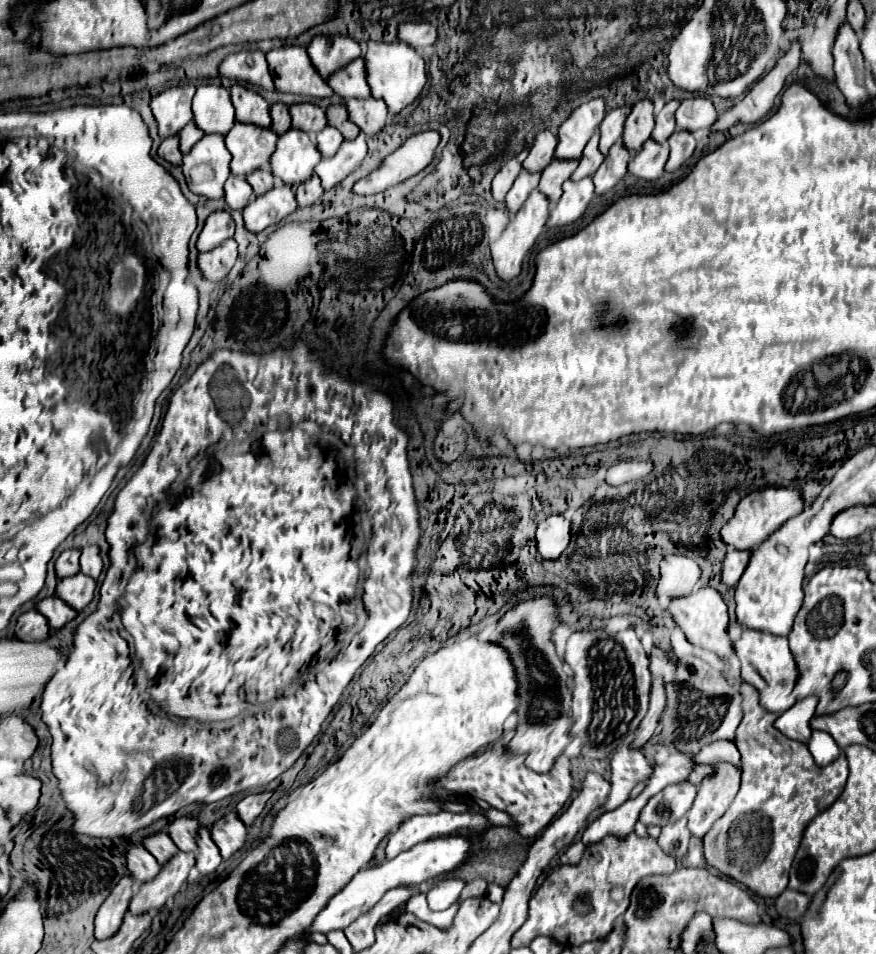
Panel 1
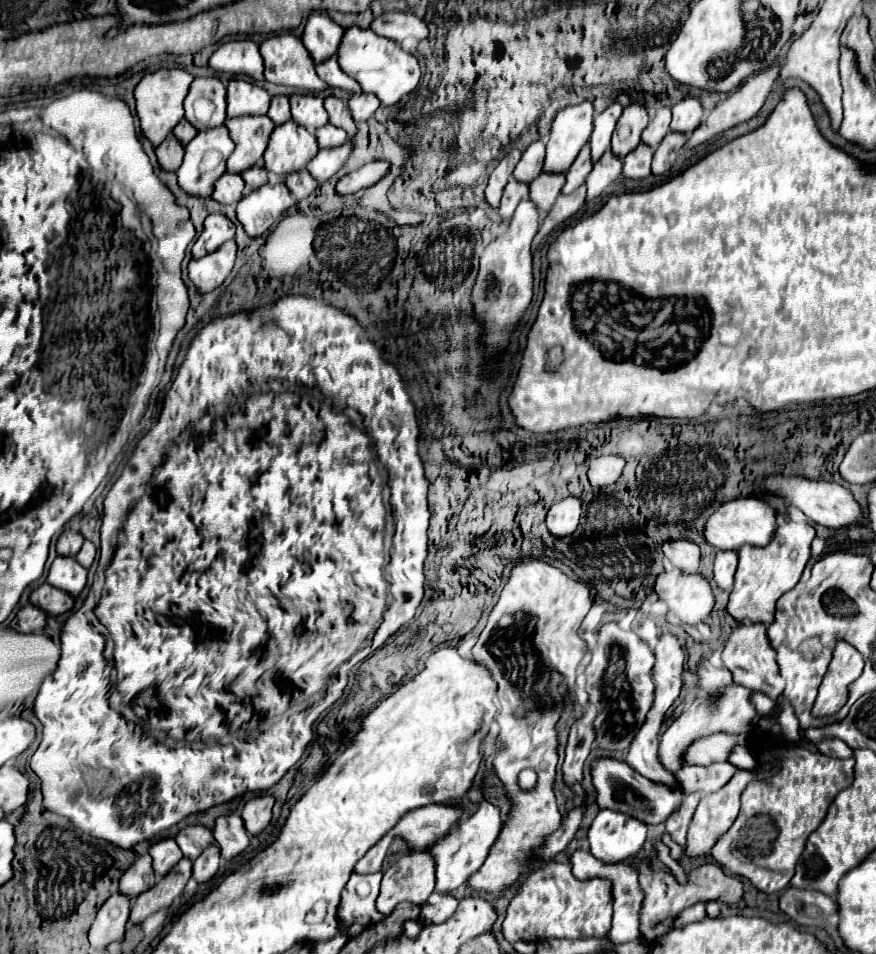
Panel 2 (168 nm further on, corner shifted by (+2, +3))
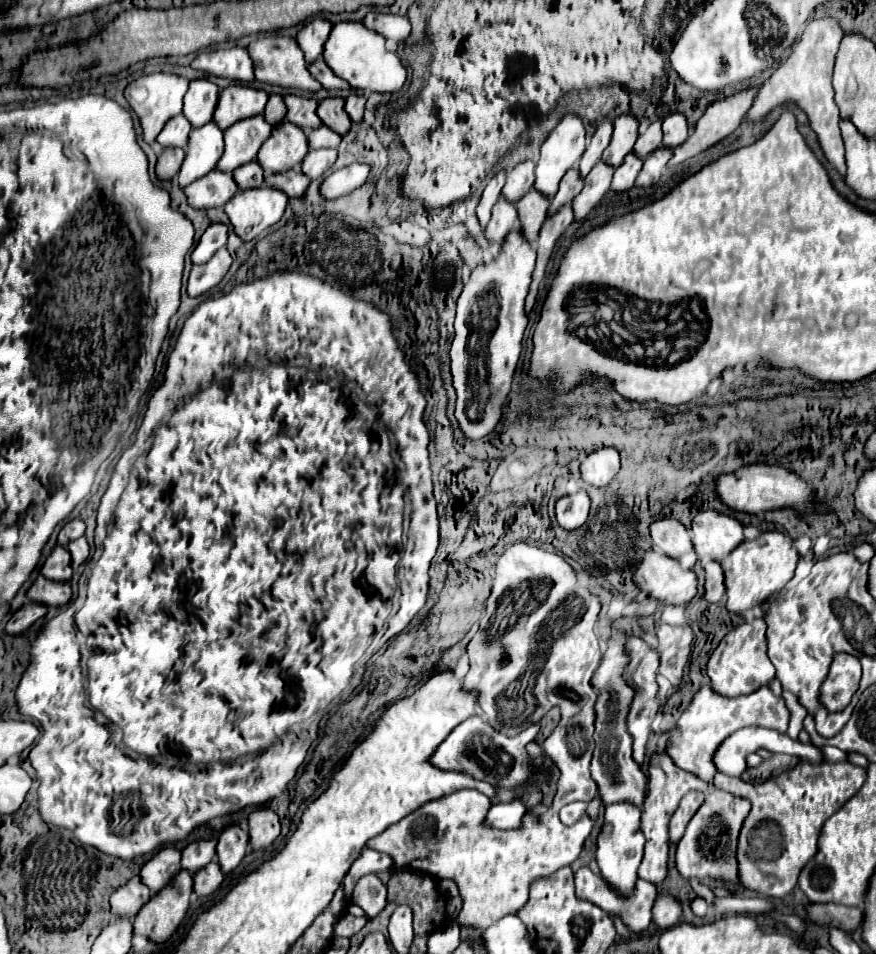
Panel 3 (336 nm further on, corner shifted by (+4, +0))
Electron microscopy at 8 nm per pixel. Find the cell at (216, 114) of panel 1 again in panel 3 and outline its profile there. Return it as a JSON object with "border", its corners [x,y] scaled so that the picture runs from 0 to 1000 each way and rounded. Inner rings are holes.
{"border":[[[229,82],[229,84],[218,84],[216,94],[211,99],[211,109],[209,109],[209,122],[220,130],[220,134],[234,132],[236,128],[243,126],[243,117],[250,105],[250,92]]]}

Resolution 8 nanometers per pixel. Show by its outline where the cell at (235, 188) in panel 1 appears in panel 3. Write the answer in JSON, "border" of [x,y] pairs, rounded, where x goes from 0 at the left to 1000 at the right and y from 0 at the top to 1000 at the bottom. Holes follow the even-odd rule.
{"border":[[[243,178],[241,184],[236,182],[234,187],[216,193],[211,197],[211,205],[220,218],[234,220],[234,218],[257,216],[268,205],[271,199],[273,199],[273,195],[268,193],[264,182]]]}

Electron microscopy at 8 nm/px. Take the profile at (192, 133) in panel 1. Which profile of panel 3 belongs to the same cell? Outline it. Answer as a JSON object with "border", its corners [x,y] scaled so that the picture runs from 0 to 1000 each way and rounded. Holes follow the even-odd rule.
{"border":[[[204,119],[191,128],[191,132],[179,143],[179,149],[186,155],[193,155],[193,153],[195,155],[211,155],[216,138],[218,138],[218,130],[213,128],[213,124],[209,119]]]}

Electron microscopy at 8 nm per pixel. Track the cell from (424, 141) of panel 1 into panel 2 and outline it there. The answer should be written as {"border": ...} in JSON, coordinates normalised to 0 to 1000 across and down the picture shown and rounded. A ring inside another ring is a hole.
{"border":[[[426,169],[421,173],[414,173],[412,177],[389,186],[382,194],[382,200],[385,204],[398,204],[398,202],[408,202],[410,198],[417,198],[426,192],[430,192],[435,186],[439,186],[444,173],[442,171],[435,171],[435,169]]]}

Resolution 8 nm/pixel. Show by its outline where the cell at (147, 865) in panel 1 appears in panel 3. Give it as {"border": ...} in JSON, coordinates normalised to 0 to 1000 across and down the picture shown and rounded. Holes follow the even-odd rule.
{"border":[[[152,918],[145,927],[131,933],[127,939],[127,958],[131,960],[147,960],[150,964],[159,956],[159,952],[172,941],[172,933],[159,922],[159,918]]]}

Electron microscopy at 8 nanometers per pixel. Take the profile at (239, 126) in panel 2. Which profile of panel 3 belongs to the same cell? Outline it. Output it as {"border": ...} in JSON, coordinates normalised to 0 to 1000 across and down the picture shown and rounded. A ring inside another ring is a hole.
{"border":[[[300,119],[273,126],[257,136],[257,159],[248,172],[252,180],[266,180],[268,176],[284,172],[293,166],[298,151],[307,145],[312,132],[305,130]]]}

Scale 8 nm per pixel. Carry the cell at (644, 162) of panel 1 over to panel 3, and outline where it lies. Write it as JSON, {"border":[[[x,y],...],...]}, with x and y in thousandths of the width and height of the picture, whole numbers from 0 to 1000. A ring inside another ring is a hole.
{"border":[[[720,159],[713,166],[713,170],[702,178],[702,184],[700,184],[700,191],[697,191],[697,199],[704,199],[704,201],[718,199],[725,193],[732,176],[734,176],[734,168]]]}

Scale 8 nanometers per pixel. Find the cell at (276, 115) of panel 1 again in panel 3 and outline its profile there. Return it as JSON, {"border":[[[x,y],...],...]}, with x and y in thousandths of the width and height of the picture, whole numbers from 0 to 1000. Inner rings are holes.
{"border":[[[309,99],[309,101],[307,101],[307,107],[305,107],[305,111],[303,111],[303,117],[300,117],[303,126],[305,126],[307,130],[316,132],[318,128],[323,128],[325,119],[328,119],[328,113],[325,113],[323,101],[318,101],[318,99]]]}

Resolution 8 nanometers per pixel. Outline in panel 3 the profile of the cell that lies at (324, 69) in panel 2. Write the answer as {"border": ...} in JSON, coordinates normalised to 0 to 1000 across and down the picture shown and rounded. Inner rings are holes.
{"border":[[[369,61],[360,63],[357,67],[353,67],[353,75],[355,75],[355,80],[362,86],[366,86],[366,90],[371,94],[392,94],[392,92],[396,94],[398,92],[398,88],[394,84],[389,84],[387,80],[382,80],[382,75],[371,67]]]}

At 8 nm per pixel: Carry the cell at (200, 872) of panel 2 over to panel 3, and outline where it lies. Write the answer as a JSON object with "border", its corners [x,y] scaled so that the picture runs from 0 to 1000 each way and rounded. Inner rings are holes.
{"border":[[[243,901],[241,906],[236,906],[236,910],[229,910],[229,914],[223,914],[220,925],[223,925],[220,933],[225,939],[239,939],[252,929],[255,914],[252,914],[250,906]]]}

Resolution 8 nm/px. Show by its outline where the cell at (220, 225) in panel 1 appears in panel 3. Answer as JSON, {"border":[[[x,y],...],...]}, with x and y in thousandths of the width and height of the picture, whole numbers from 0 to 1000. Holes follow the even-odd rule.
{"border":[[[250,233],[239,235],[239,239],[234,241],[234,245],[229,247],[225,260],[218,266],[220,277],[236,275],[257,256],[259,256],[259,237],[257,235],[250,235]]]}

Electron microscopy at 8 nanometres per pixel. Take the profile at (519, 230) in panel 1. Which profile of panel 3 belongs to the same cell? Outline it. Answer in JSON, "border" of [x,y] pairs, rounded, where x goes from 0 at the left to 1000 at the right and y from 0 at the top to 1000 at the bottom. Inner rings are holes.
{"border":[[[588,239],[579,245],[579,252],[574,252],[574,258],[570,262],[570,268],[565,268],[558,277],[547,277],[533,298],[529,300],[529,306],[522,314],[522,333],[519,333],[519,356],[515,363],[515,392],[517,392],[517,405],[522,409],[522,428],[519,436],[524,440],[526,451],[531,457],[547,461],[554,459],[565,444],[572,438],[572,426],[576,421],[576,415],[583,409],[588,384],[595,371],[595,354],[597,346],[602,342],[602,329],[599,329],[599,310],[604,306],[606,298],[606,285],[611,281],[611,258],[602,254],[595,239]]]}

